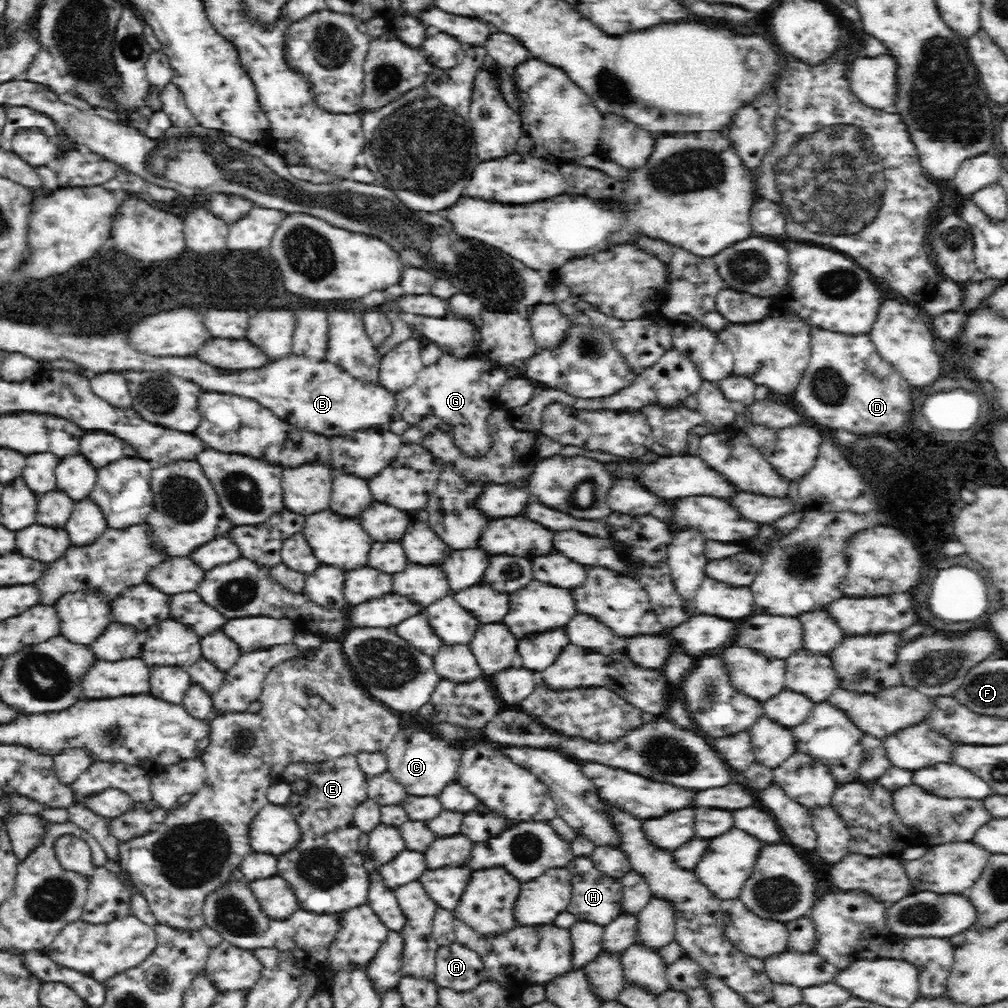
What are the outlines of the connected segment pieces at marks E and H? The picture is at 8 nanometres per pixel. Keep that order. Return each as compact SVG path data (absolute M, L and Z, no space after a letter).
M349 753L325 761L318 772L292 782L288 807L302 828L302 842L294 852L280 856L278 875L291 884L302 909L343 913L368 902L370 875L364 867L359 841L363 839L356 824L356 806L368 798L368 776L360 768L359 756Z
M586 856L575 857L566 867L572 875L572 898L567 906L577 921L590 921L602 926L612 922L622 913L623 884L618 877L608 876L596 869L592 858Z

